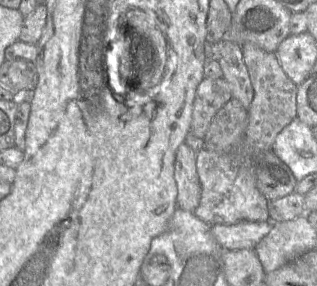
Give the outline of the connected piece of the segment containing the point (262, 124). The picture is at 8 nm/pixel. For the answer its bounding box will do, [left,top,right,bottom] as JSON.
[194,42,298,225]

